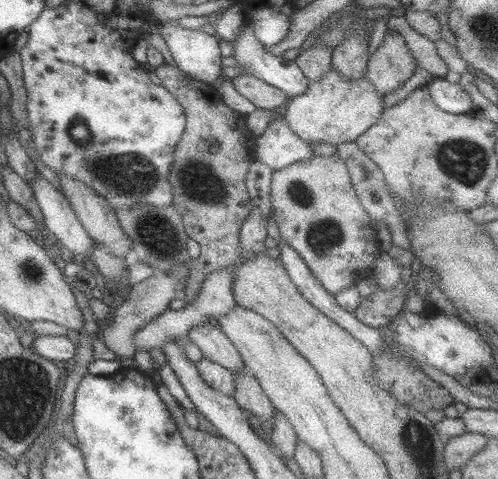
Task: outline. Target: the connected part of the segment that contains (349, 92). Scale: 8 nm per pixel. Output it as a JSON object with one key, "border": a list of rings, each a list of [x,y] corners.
{"border":[[[332,65],[316,82],[310,82],[301,95],[293,96],[287,104],[283,121],[305,143],[328,143],[332,146],[356,142],[373,125],[377,124],[384,110],[384,95],[379,93],[369,78],[357,81],[342,76]]]}

